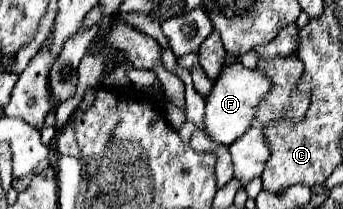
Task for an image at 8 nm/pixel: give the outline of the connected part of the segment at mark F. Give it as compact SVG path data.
M235 62L223 68L217 78L211 94L207 96L207 114L205 114L205 132L211 140L231 146L255 120L257 104L265 98L265 94L273 88L271 78L261 70L249 70L243 64Z

